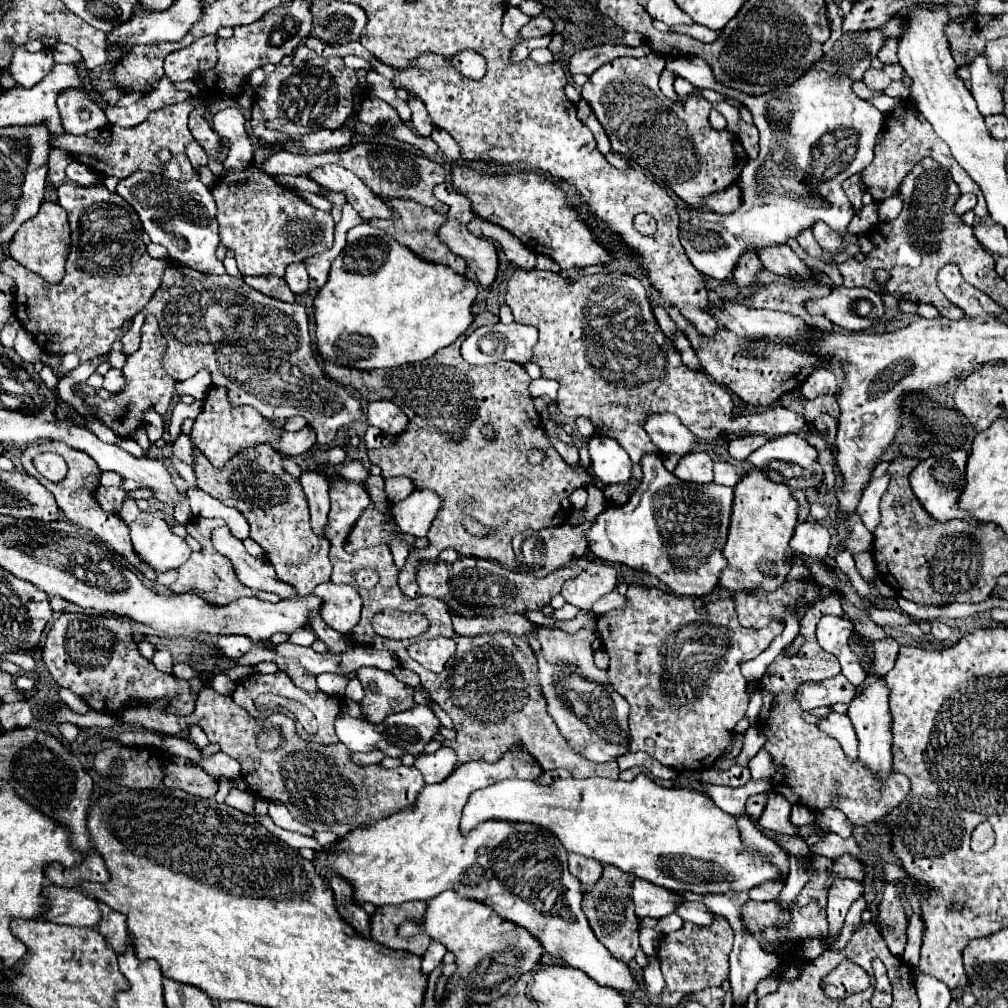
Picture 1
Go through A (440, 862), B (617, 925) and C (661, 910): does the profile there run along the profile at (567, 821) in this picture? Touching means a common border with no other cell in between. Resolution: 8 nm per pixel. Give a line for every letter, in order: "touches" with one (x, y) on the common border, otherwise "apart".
A: touches (504, 819)
B: touches (620, 869)
C: touches (654, 884)

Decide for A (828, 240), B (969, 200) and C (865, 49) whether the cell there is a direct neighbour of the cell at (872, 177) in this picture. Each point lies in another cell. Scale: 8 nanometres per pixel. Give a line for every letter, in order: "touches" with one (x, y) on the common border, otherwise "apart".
A: apart
B: touches (975, 197)
C: touches (873, 152)

